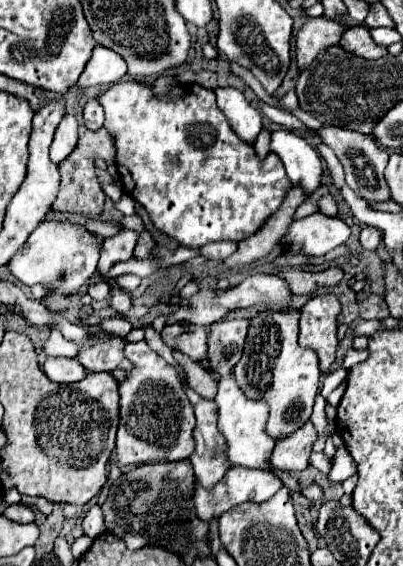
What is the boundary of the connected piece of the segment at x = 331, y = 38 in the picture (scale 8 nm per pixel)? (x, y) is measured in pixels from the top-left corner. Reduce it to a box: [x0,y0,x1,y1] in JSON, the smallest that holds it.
[295,17,345,71]

